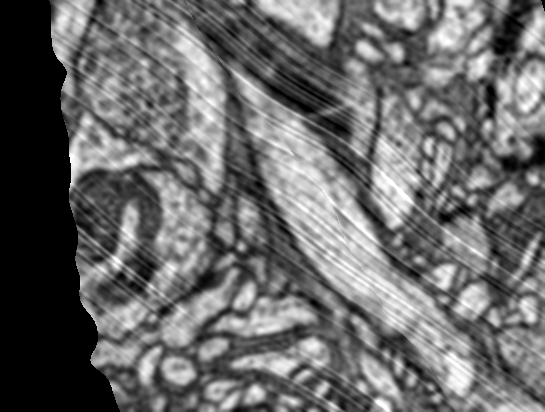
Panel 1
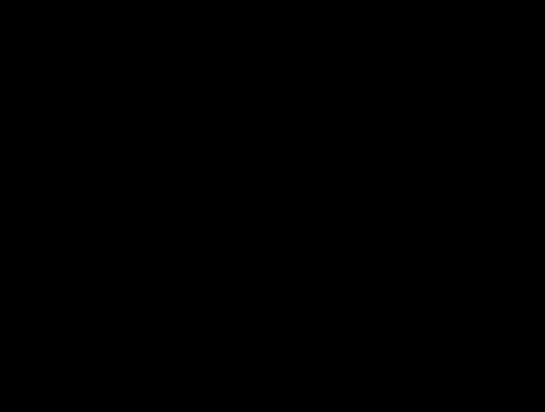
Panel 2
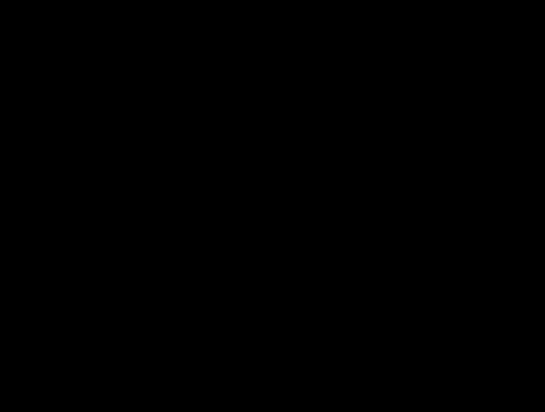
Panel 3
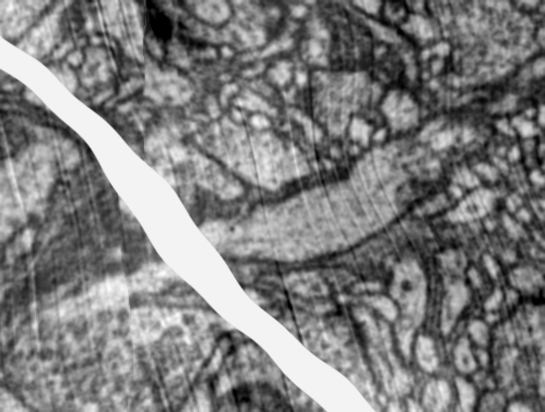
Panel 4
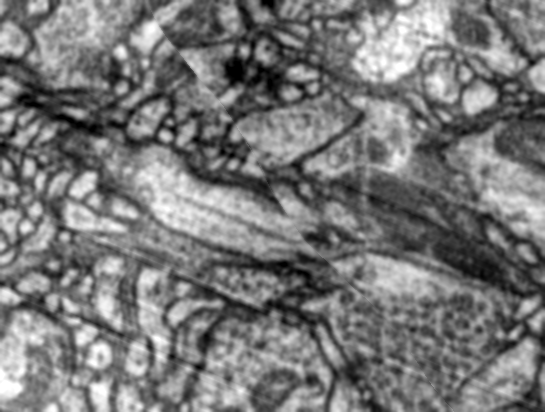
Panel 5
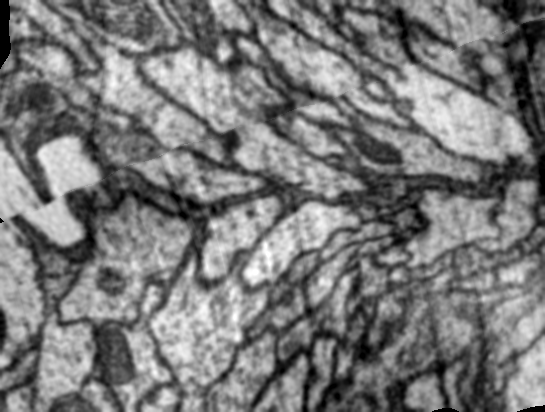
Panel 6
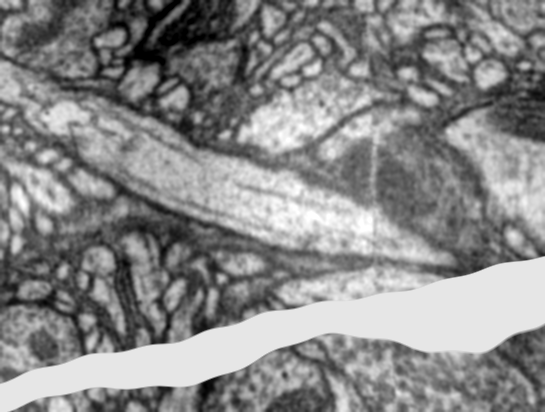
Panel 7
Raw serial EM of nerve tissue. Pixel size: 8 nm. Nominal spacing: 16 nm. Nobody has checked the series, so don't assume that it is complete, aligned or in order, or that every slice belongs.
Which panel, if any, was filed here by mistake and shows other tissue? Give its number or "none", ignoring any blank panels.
6

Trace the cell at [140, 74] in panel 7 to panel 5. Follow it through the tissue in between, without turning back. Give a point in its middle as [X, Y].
[142, 125]

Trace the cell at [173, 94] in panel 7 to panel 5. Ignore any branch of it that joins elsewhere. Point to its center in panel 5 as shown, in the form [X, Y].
[189, 132]

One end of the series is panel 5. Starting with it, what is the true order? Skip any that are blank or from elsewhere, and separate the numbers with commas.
5, 4, 1, 7

